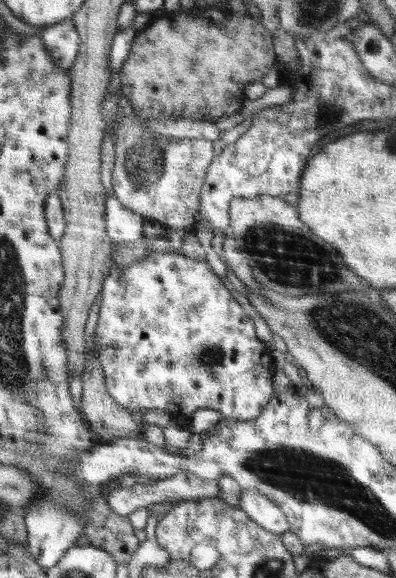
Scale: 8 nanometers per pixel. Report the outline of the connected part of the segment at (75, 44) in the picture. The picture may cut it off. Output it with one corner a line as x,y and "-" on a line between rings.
70,19
41,31
41,38
47,54
54,58
57,67
72,70
74,61
79,55
82,39

